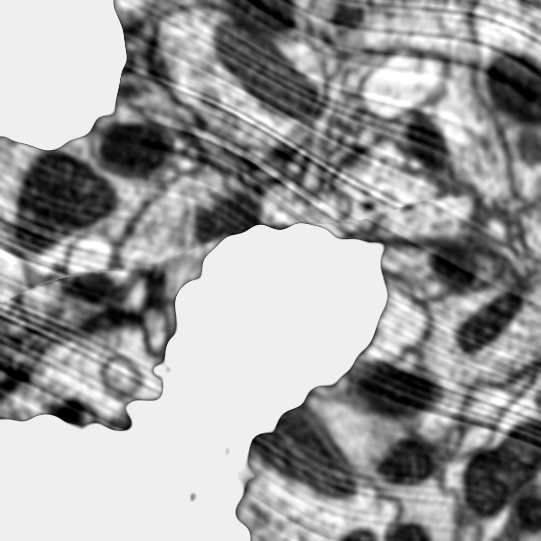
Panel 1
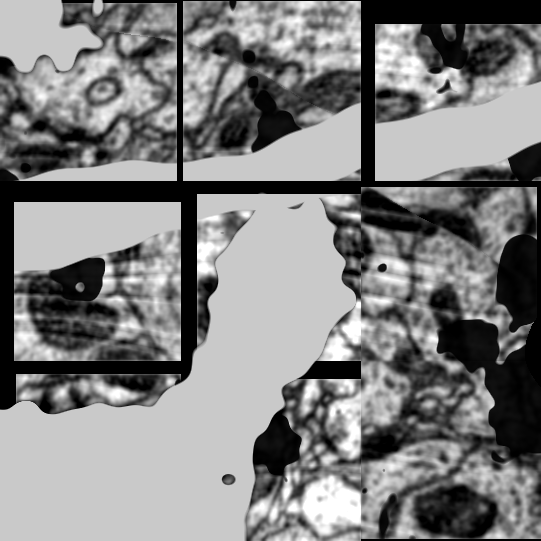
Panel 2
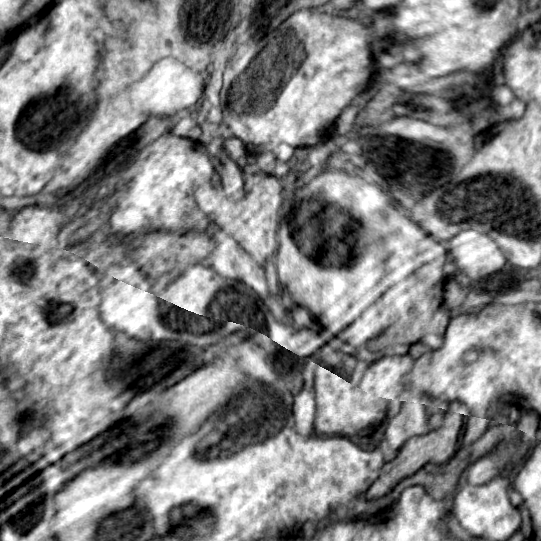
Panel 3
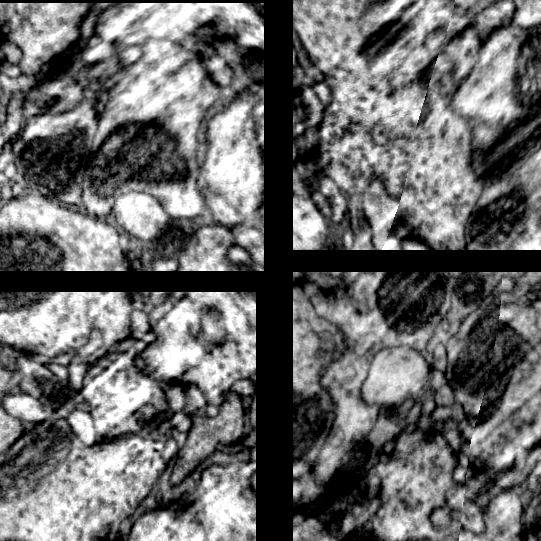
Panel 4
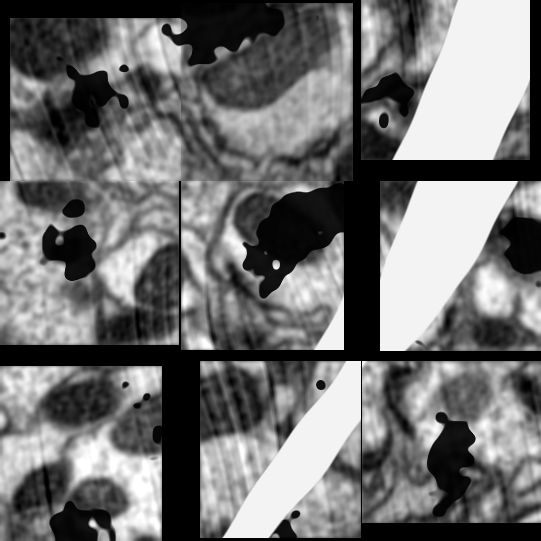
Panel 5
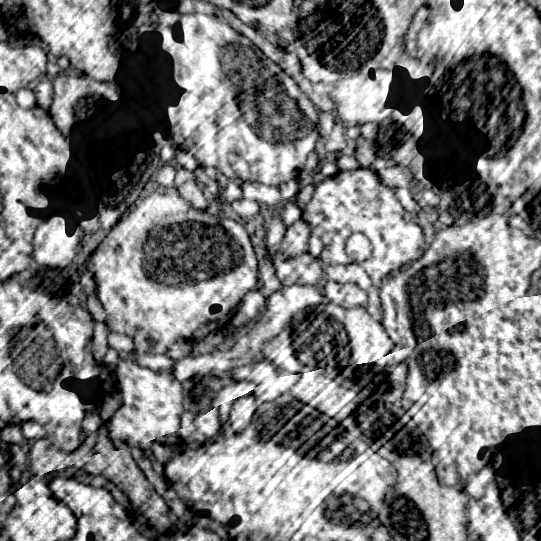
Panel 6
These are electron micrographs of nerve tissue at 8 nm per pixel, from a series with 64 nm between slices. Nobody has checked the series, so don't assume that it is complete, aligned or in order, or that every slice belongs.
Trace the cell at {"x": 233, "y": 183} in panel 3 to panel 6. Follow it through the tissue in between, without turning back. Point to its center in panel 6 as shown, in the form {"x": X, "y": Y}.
{"x": 297, "y": 236}

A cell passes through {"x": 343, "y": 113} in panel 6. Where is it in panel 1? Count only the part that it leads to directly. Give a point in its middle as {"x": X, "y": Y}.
{"x": 398, "y": 87}

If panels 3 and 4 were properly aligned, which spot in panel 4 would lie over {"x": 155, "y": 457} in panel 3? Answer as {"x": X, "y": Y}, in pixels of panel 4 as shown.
{"x": 512, "y": 235}

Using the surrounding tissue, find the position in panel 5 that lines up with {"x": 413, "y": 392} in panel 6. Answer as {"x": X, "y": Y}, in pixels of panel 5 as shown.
{"x": 92, "y": 327}

